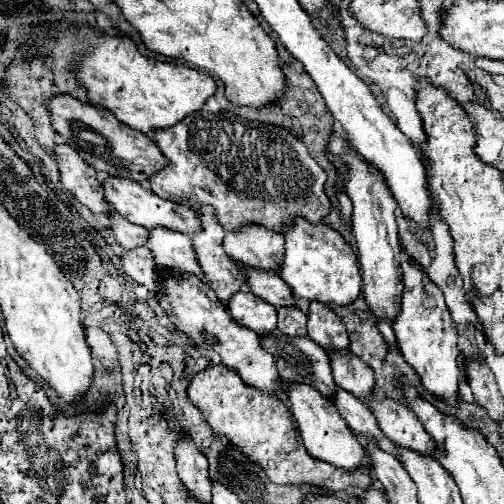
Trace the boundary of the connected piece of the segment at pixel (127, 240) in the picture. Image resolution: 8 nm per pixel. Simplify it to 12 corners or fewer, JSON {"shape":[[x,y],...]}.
{"shape":[[110,214],[112,232],[124,250],[146,246],[148,230]]}

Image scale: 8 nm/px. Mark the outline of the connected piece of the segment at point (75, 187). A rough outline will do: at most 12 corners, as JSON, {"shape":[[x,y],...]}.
{"shape":[[66,144],[56,146],[62,184],[78,202],[108,216],[112,204],[96,170]]}

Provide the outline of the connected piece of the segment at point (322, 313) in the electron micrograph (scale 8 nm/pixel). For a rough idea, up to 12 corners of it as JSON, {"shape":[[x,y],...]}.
{"shape":[[310,304],[308,336],[326,352],[348,350],[346,326],[326,304]]}

